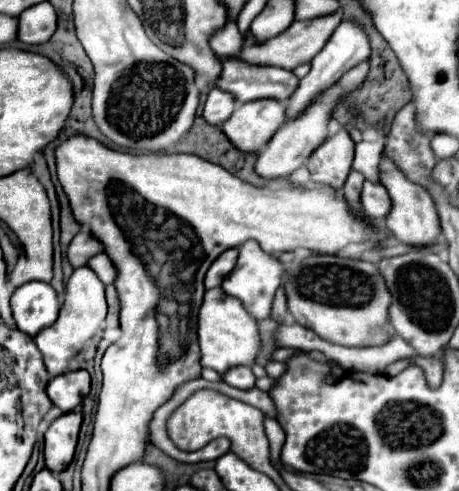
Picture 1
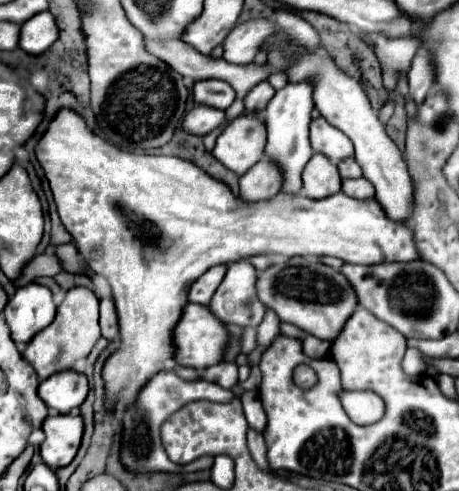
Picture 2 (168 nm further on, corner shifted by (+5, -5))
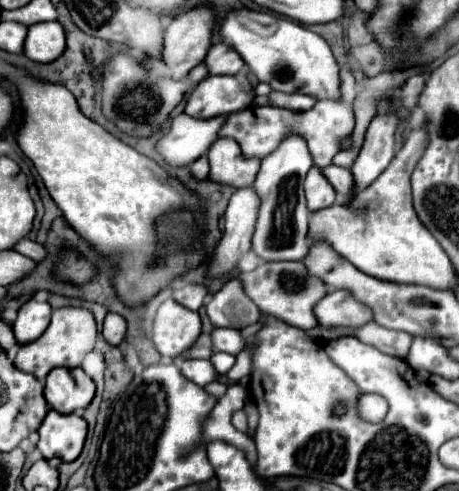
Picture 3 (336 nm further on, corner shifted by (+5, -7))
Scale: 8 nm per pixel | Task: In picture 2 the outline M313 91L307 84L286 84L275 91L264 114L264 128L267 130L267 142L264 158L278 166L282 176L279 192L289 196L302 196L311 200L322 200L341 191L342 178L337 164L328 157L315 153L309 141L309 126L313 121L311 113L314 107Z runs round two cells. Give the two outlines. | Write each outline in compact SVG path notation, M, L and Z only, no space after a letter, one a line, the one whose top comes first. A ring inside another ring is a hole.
M286 84L283 89L275 91L264 114L264 128L267 130L267 142L264 148L264 158L278 166L282 176L282 187L279 192L289 196L299 196L303 182L302 172L314 155L309 141L309 126L313 121L311 113L314 107L313 91L307 84Z
M315 153L302 172L302 190L299 196L322 200L341 191L342 178L337 164L328 157Z

